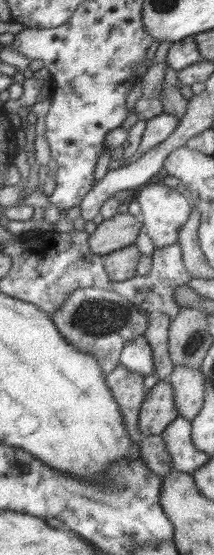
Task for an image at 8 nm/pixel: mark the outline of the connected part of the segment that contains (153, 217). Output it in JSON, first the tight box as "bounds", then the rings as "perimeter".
{"bounds":[134,182,192,247],"perimeter":[[[158,182],[142,186],[134,200],[139,203],[139,220],[155,247],[177,243],[177,231],[192,209],[190,199]]]}

